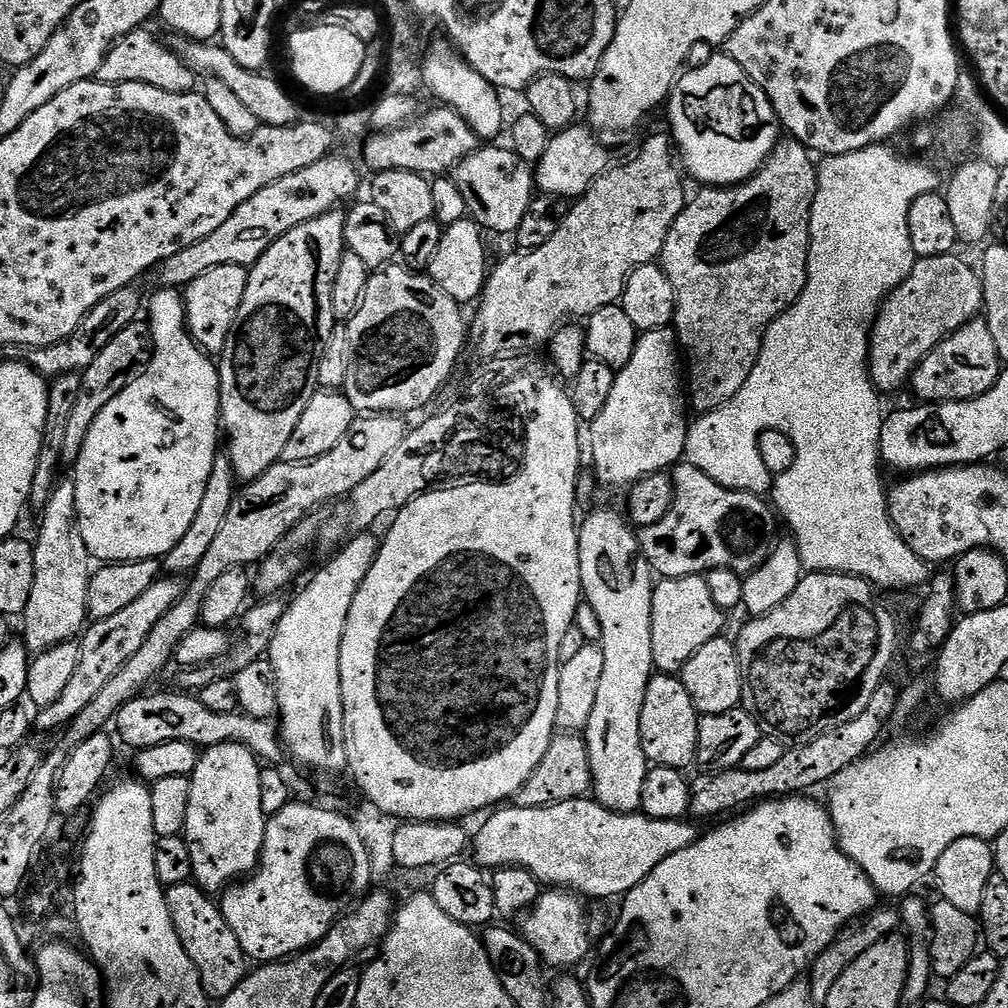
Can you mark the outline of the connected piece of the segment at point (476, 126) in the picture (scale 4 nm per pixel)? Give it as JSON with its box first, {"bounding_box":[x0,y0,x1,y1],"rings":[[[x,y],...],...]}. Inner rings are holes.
{"bounding_box":[422,46,505,142],"rings":[[[436,46],[423,53],[422,72],[424,68],[424,84],[437,96],[441,105],[453,108],[474,130],[474,134],[480,137],[481,141],[492,142],[500,131],[505,131],[504,104],[500,101],[501,93],[486,78],[482,78],[473,68],[469,67],[461,57],[458,57],[450,48]]]}

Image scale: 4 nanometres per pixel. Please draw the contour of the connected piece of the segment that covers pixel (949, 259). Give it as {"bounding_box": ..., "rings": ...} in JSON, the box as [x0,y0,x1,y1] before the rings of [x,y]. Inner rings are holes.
{"bounding_box":[868,254,984,394],"rings":[[[953,254],[950,256],[935,256],[934,258],[919,258],[916,265],[910,270],[910,274],[904,279],[903,282],[894,289],[888,297],[884,299],[883,304],[880,306],[880,313],[876,316],[876,325],[872,327],[870,333],[870,347],[868,349],[868,371],[872,373],[872,383],[876,385],[876,391],[881,394],[887,392],[896,392],[900,387],[909,383],[910,377],[915,372],[917,366],[927,358],[929,354],[934,351],[938,345],[941,344],[947,336],[951,333],[957,332],[962,326],[966,326],[972,320],[977,319],[981,315],[984,307],[984,282],[979,271],[976,272],[964,260],[959,260],[959,255]]]}

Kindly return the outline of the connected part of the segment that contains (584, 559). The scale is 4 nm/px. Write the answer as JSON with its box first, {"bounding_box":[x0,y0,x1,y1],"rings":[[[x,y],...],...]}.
{"bounding_box":[579,508,654,812],"rings":[[[600,508],[588,517],[583,517],[579,525],[580,533],[580,587],[583,599],[598,614],[602,622],[602,634],[599,643],[605,654],[605,666],[598,683],[597,702],[591,711],[588,727],[582,735],[588,746],[592,787],[595,799],[611,812],[640,812],[642,802],[642,782],[646,782],[649,762],[642,750],[640,737],[640,719],[642,702],[646,698],[646,686],[652,680],[652,589],[654,573],[648,565],[648,559],[640,549],[639,535],[633,525],[626,522],[623,515]]]}

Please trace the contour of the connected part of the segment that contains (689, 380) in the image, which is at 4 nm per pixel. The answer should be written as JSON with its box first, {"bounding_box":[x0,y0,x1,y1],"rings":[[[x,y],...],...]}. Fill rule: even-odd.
{"bounding_box":[658,138,818,414],"rings":[[[784,138],[768,157],[768,161],[744,183],[735,186],[701,187],[699,189],[701,192],[693,200],[691,197],[685,203],[666,238],[664,248],[660,251],[658,263],[664,269],[666,278],[670,278],[670,286],[674,286],[674,294],[676,295],[674,331],[683,355],[687,359],[688,356],[692,359],[689,364],[688,361],[686,364],[686,392],[690,397],[691,407],[693,404],[698,414],[715,412],[722,406],[726,406],[726,402],[730,402],[730,398],[734,398],[734,394],[738,394],[738,390],[742,390],[742,386],[746,386],[746,378],[750,378],[750,370],[754,370],[754,362],[758,362],[758,354],[762,350],[766,330],[787,308],[796,304],[797,298],[800,297],[806,286],[808,281],[808,247],[810,246],[810,214],[818,190],[818,178],[816,177],[818,164],[815,159],[813,161],[812,159],[814,159],[813,153],[805,148],[800,141]]]}

